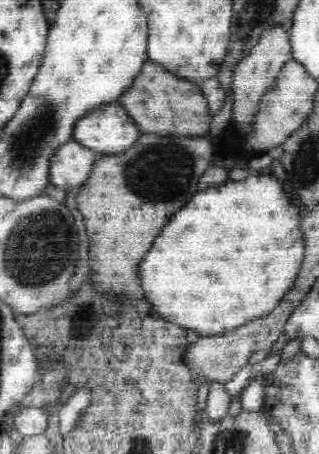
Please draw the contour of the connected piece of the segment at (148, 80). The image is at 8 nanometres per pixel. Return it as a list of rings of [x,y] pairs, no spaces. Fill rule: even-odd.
[[[147,60],[142,66],[138,76],[118,98],[117,103],[130,114],[142,133],[150,135],[203,137],[208,134],[213,117],[210,115],[207,99],[203,96],[199,83],[179,78],[151,60]]]

